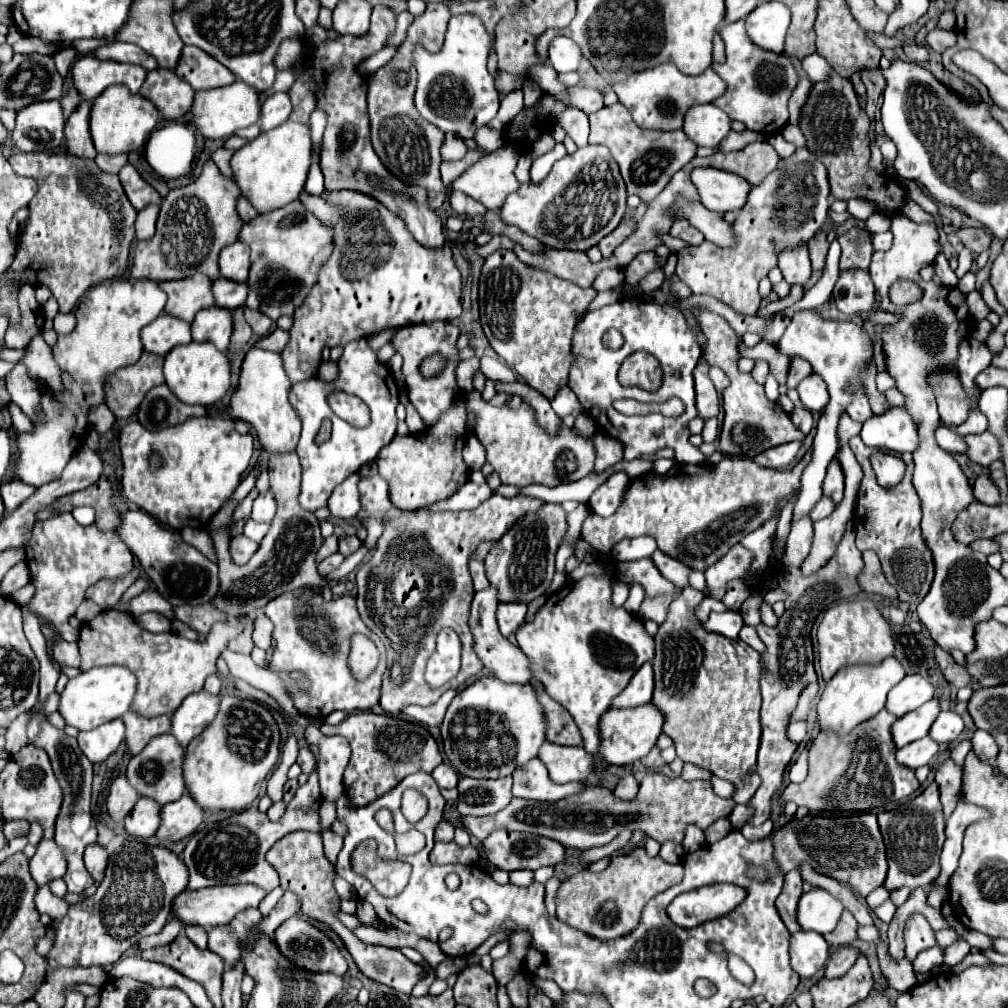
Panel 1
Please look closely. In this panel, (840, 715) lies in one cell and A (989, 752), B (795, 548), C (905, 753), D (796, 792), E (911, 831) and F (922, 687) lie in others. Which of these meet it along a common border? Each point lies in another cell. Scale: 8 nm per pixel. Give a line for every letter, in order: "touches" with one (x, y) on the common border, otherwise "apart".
A: apart
B: apart
C: apart
D: touches (853, 727)
E: apart
F: touches (890, 690)

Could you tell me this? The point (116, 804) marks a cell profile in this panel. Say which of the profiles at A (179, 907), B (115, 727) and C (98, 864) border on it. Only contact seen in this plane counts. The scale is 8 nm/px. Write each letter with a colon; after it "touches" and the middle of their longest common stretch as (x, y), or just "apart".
A: apart
B: apart
C: apart

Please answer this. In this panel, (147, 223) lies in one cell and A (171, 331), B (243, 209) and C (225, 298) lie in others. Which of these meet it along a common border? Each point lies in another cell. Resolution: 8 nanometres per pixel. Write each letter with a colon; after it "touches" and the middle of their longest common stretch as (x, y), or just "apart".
A: apart
B: apart
C: apart

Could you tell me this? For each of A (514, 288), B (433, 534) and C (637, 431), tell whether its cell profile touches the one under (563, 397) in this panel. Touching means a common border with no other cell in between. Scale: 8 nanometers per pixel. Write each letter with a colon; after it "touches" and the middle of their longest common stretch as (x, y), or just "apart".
A: touches (558, 390)
B: apart
C: touches (576, 397)

